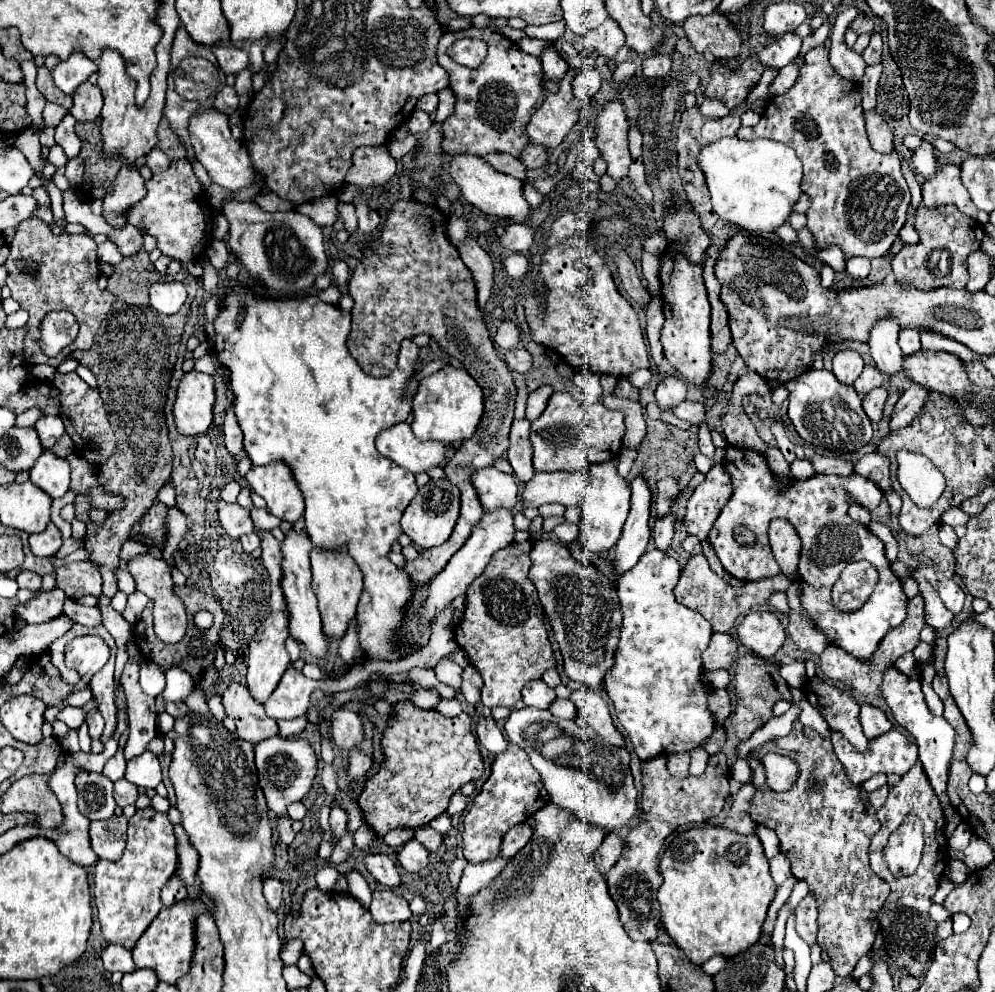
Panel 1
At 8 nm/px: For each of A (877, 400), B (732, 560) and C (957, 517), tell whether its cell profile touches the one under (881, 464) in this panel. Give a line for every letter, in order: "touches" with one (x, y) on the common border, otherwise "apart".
A: apart
B: touches (871, 480)
C: apart

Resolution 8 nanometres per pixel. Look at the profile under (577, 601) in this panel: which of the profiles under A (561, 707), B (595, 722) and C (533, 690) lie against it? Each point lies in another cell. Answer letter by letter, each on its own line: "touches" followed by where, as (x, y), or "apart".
A: apart
B: touches (592, 688)
C: apart

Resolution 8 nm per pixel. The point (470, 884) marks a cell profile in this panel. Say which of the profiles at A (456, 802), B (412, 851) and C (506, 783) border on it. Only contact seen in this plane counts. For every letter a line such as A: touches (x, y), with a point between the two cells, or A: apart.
A: apart
B: apart
C: touches (483, 860)

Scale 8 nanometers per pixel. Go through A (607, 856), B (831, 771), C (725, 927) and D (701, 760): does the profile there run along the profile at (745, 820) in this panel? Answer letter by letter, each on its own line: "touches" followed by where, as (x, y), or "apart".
A: apart
B: touches (750, 803)
C: touches (736, 830)
D: apart

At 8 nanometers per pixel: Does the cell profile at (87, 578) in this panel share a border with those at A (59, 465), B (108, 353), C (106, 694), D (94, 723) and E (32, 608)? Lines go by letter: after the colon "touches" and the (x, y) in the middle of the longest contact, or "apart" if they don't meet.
A: apart
B: touches (99, 574)
C: apart
D: apart
E: touches (62, 590)

